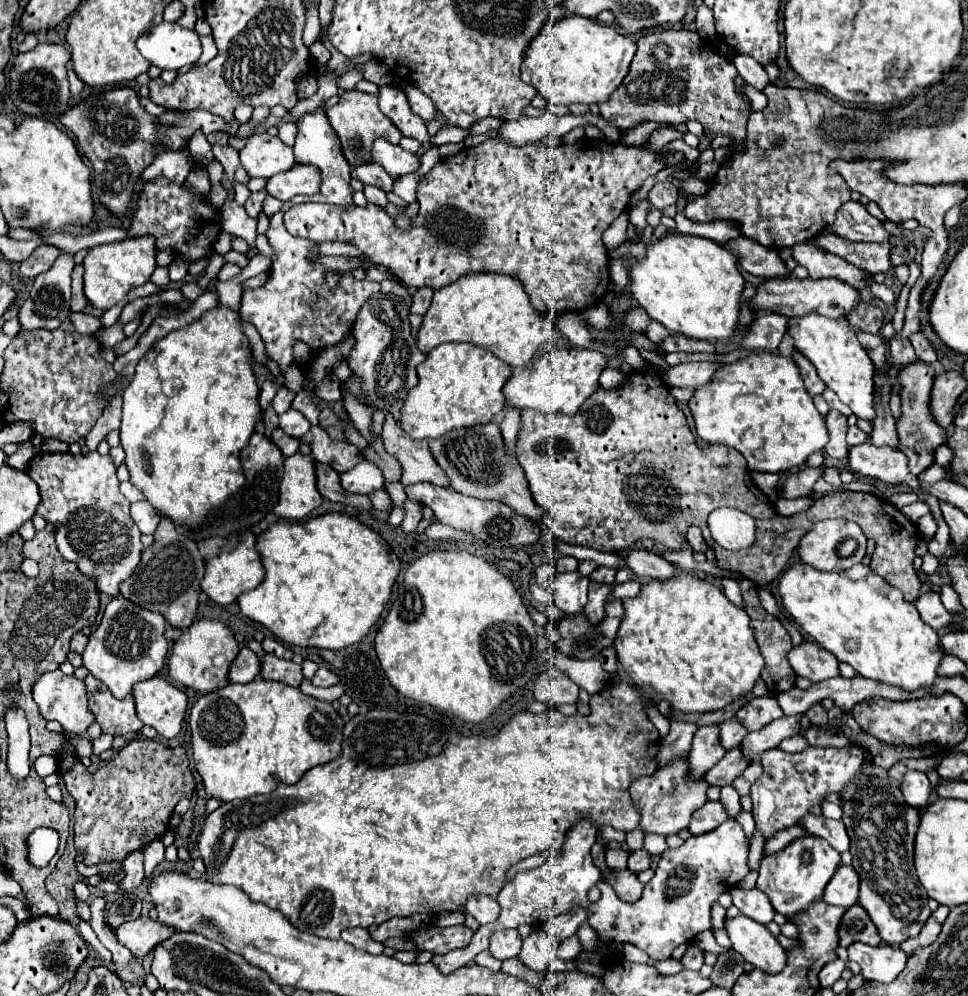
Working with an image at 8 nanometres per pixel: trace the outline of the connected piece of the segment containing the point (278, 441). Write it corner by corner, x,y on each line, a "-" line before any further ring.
279,427
273,431
273,435
271,435
271,441
281,449
281,453
283,453
283,457
289,457
289,455
293,455
297,449
299,449
299,439
295,439
295,437
287,437

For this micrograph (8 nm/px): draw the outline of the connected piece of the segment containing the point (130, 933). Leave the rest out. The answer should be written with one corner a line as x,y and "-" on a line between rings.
139,917
135,921
129,921
127,925
121,925
115,935
121,945
125,945
135,957
145,957
149,951
153,951
159,943
167,941
175,933
173,927
155,921
151,917

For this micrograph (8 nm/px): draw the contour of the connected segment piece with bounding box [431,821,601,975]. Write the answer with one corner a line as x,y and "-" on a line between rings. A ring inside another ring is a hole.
581,821
579,827
571,829
567,833
565,845
561,847
561,855
559,857
549,857
543,865
539,865
537,869
531,871
521,871
517,873
497,895
497,903
501,907
501,915
497,921
481,925
477,929
477,933
473,935
471,943
459,951
451,951
447,955
433,955
431,963
437,965
437,969
441,973
453,973
455,969
467,965
469,961
473,961
473,957
487,949
489,945
489,937
495,931
503,931
503,929
517,929
519,925
527,923
527,925
537,925
541,921
547,923
551,917
557,917
561,913
569,913
575,907
587,907
589,899
587,893
593,885
597,885
597,881
601,879
599,869
595,869
593,861
591,861
591,845
597,841
597,833
599,827
591,821

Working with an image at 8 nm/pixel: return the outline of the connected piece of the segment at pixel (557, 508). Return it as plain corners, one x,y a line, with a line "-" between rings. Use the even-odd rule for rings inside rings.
647,363
641,373
631,375
625,387
619,387
615,391
597,389
575,415
549,415
535,409
521,411
521,429
515,455
525,471
533,499
545,509
547,515
553,517
553,523
547,526
551,537
569,545
591,547
597,551
625,551
635,545
635,541
647,537
661,543
669,551
677,551
683,547
687,527
699,525
703,529
705,543
715,551
719,569
739,573
745,579
753,581
757,587
765,587
783,573
801,537
817,521
841,517
855,521
869,539
877,541
877,549
869,567
889,585
897,587
907,601
917,601
921,595
921,581
913,569
913,559
915,547
921,539
917,525
911,523
899,509
883,499
877,499
871,493
841,491
833,493
833,497
827,495
815,499
807,511
797,513
789,519
777,515
769,499
753,485
743,455
723,445
707,449
697,447
685,413
677,407
677,401
671,397
669,389
661,387
659,381
661,373
-
717,507
737,507
757,521
757,541
753,547
745,551
725,551
713,541
707,527
707,515

